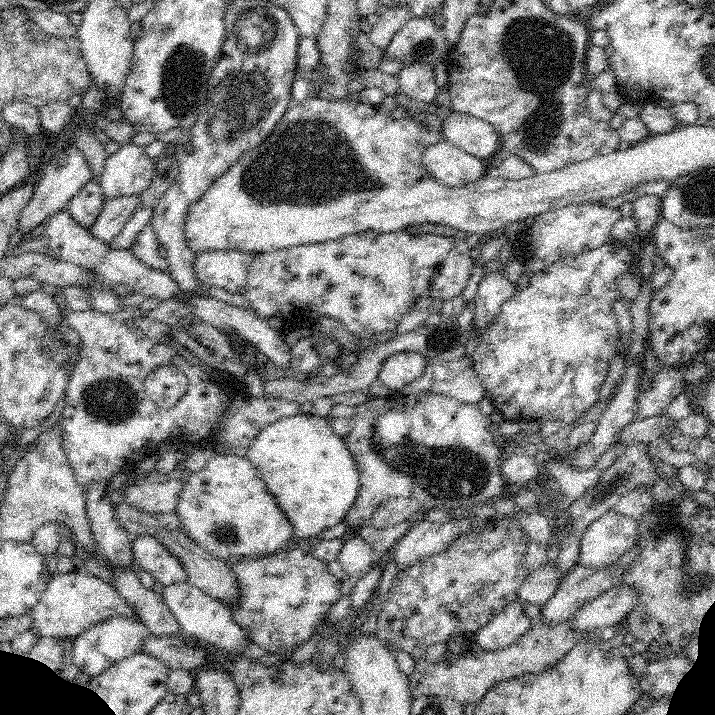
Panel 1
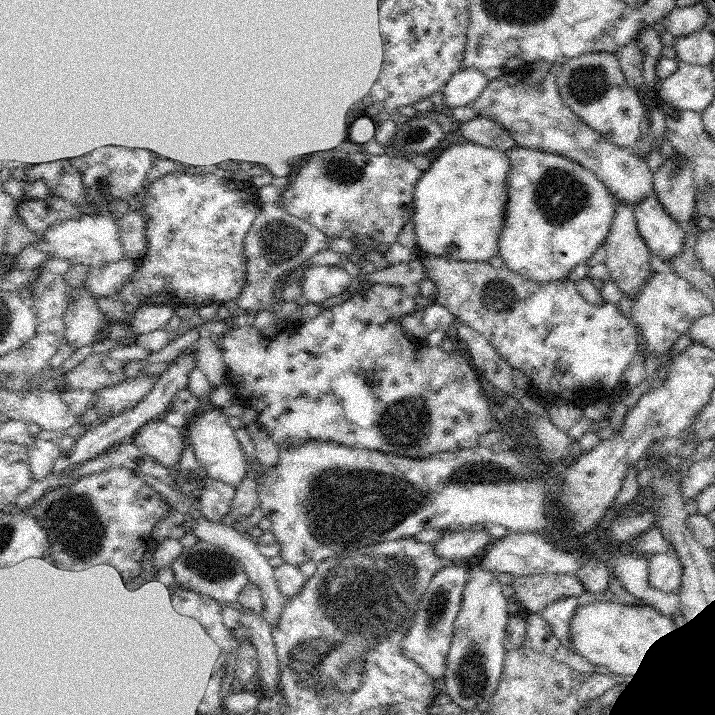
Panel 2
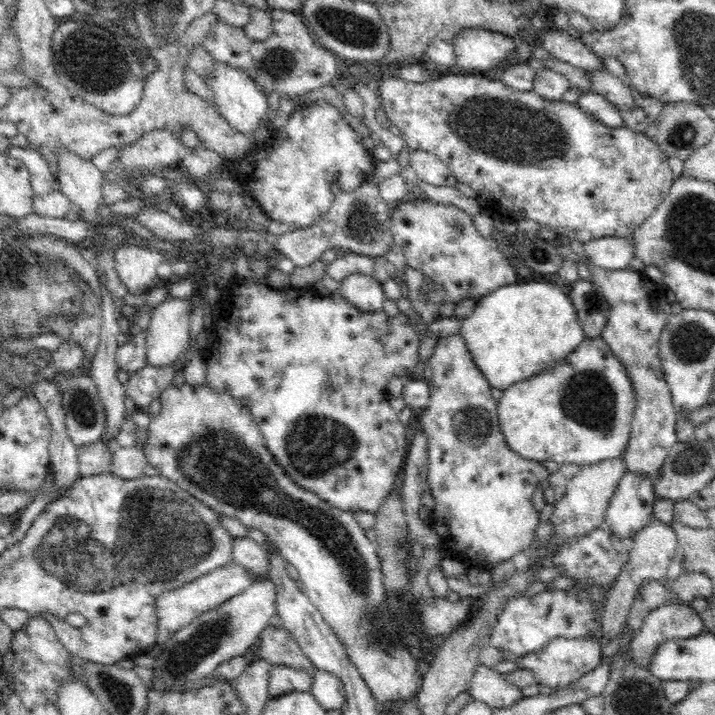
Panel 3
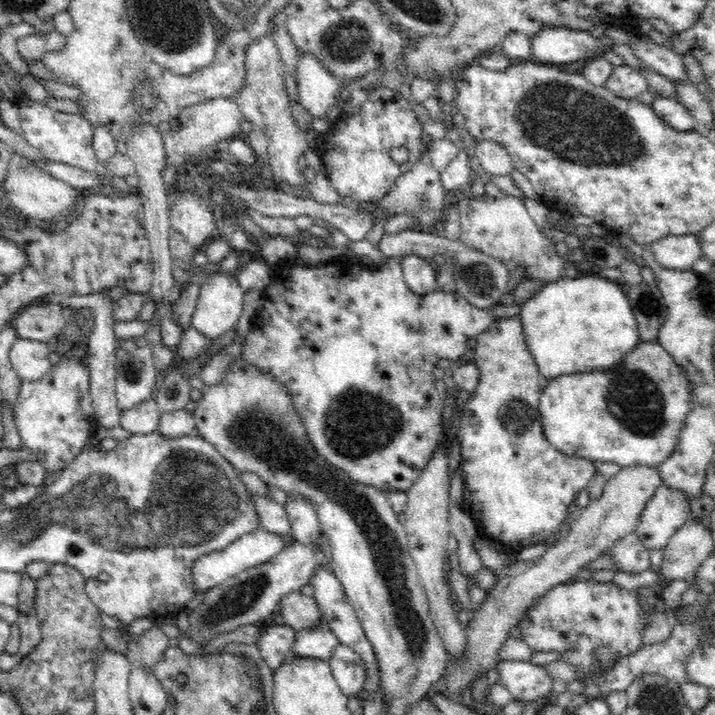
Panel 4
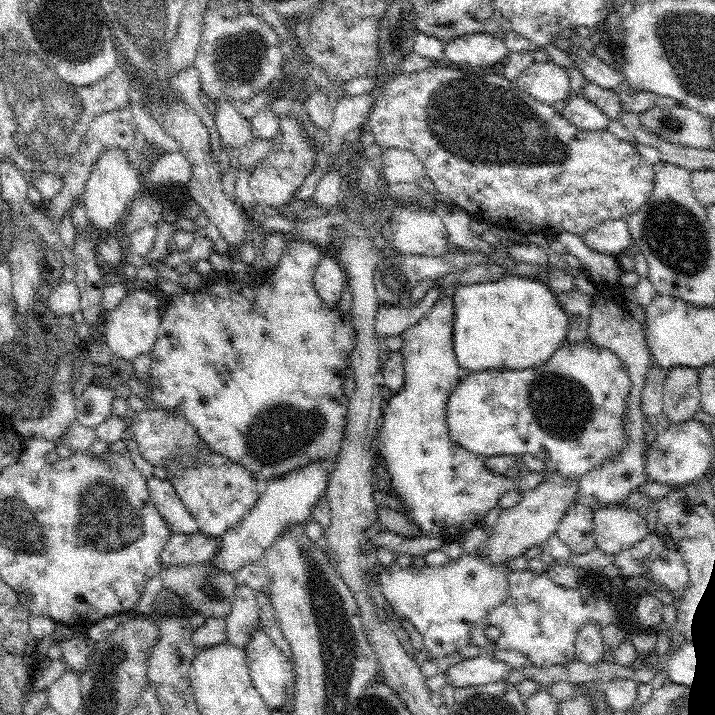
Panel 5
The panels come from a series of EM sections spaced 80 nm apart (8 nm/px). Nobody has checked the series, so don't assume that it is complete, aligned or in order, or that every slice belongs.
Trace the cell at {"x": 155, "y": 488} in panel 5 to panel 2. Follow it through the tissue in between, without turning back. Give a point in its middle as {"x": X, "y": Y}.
{"x": 454, "y": 547}

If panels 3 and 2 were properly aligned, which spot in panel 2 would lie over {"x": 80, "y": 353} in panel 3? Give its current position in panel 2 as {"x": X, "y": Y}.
{"x": 179, "y": 533}

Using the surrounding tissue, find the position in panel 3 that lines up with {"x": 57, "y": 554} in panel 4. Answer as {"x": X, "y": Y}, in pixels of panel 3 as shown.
{"x": 28, "y": 604}

